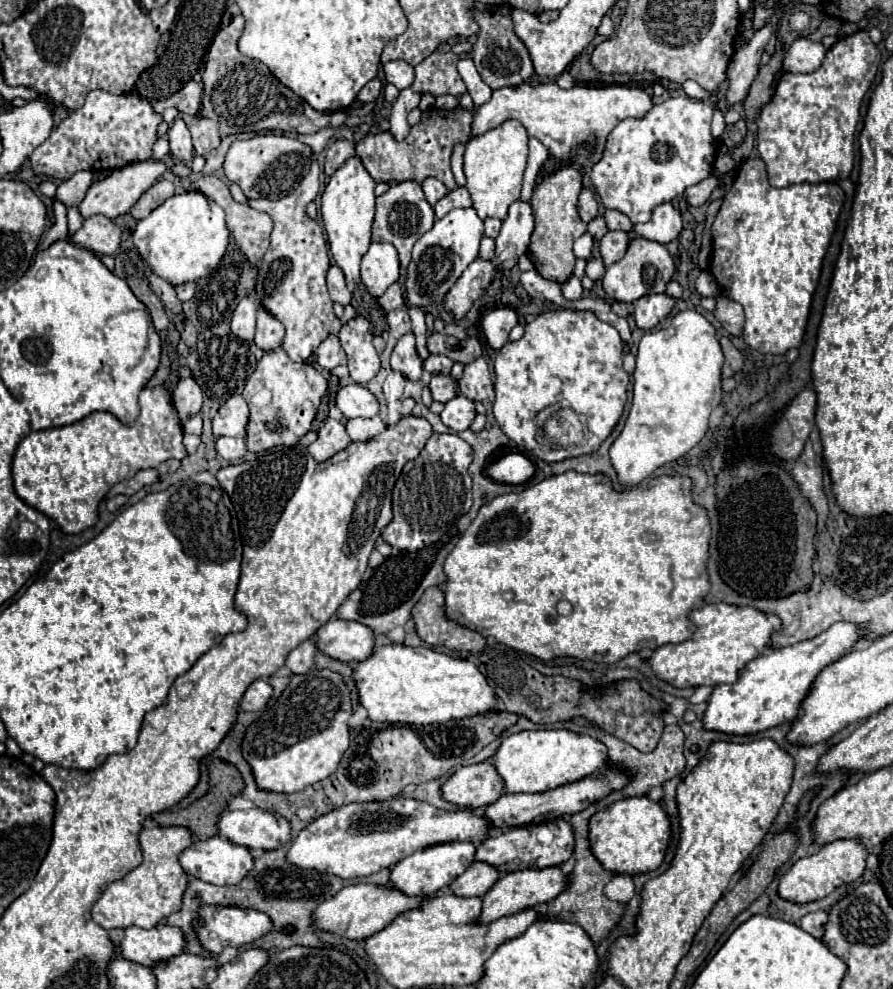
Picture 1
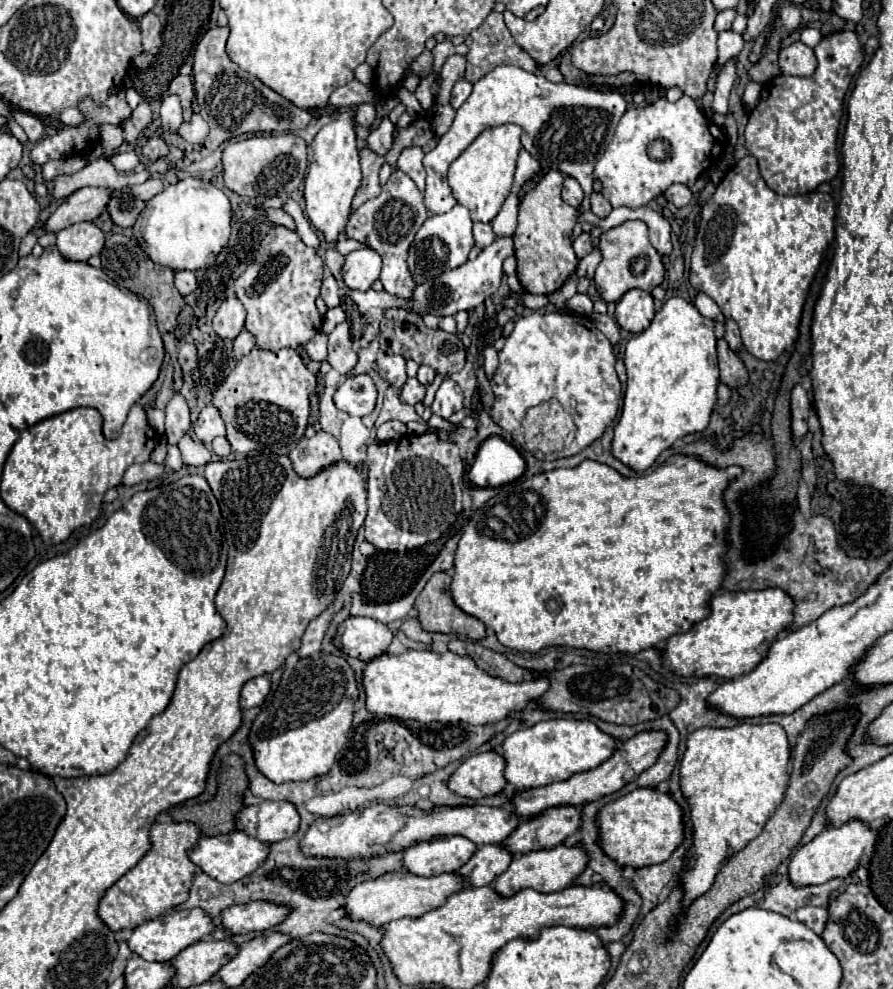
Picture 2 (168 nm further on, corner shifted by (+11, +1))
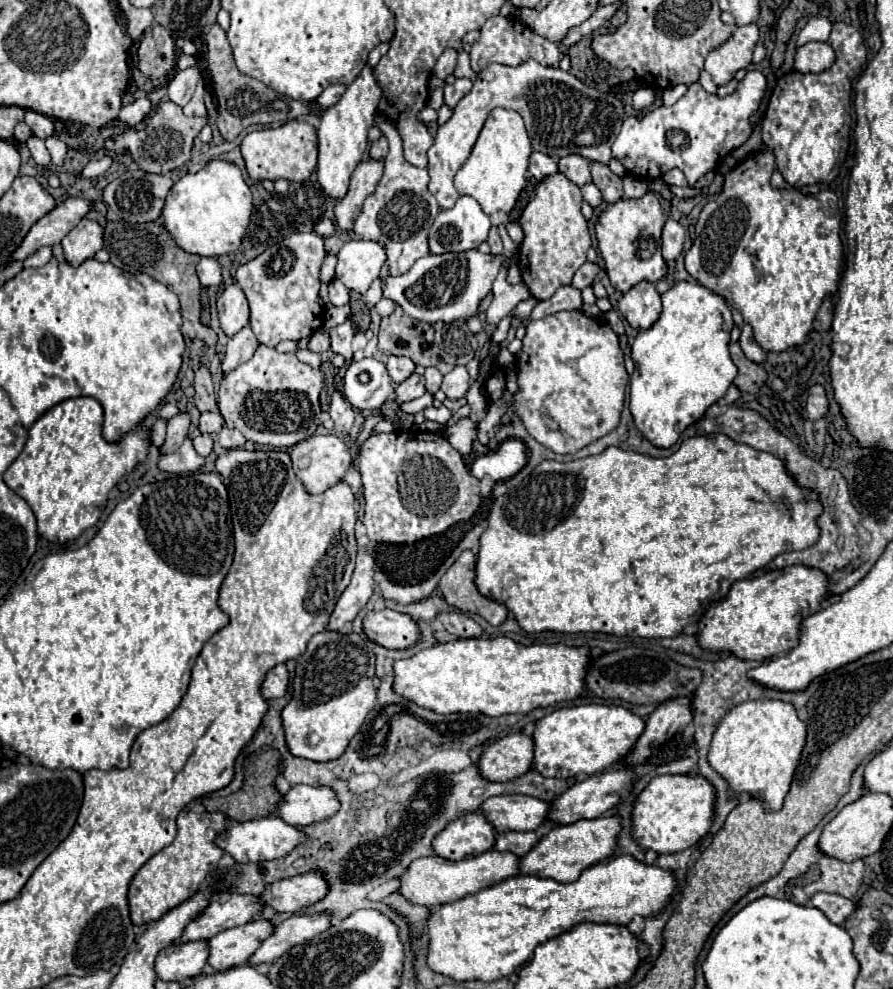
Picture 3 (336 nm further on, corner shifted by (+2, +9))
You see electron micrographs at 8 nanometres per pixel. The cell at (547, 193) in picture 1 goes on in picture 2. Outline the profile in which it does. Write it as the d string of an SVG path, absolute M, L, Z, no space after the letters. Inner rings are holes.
M550 170L520 202L518 226L514 232L514 256L518 260L518 280L530 294L548 296L560 290L560 286L568 280L570 274L576 272L578 266L578 258L570 240L578 212L562 200L562 182L564 176L558 170Z

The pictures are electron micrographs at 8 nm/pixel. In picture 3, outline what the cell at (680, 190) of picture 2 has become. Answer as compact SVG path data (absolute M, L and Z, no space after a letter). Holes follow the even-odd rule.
M669 170L667 174L663 174L663 180L671 186L687 186L687 180L685 180L685 174L681 170Z

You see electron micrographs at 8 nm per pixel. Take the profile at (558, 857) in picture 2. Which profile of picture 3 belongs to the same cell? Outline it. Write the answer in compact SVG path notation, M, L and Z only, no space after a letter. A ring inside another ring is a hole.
M617 816L607 818L595 818L595 820L579 820L569 826L553 826L547 836L543 836L537 846L533 846L519 862L519 872L525 876L539 876L539 878L553 878L561 884L569 884L577 880L577 876L589 868L595 866L601 860L607 860L617 842L617 834L621 830Z

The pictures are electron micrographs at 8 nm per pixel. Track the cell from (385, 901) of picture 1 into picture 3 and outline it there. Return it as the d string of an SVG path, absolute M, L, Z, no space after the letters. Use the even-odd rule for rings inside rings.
M489 850L483 852L479 856L473 858L465 858L459 862L451 862L451 860L443 860L439 856L429 856L429 858L421 858L415 860L401 876L399 876L399 894L405 896L407 902L411 904L421 904L421 906L441 906L441 904L449 904L453 900L465 898L481 888L493 886L501 880L507 880L511 876L519 876L519 858L511 852L497 852L497 850Z

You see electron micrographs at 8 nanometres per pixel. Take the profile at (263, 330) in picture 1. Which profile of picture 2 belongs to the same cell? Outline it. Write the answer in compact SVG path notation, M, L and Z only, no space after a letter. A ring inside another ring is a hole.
M242 330L236 338L234 338L234 346L232 346L232 358L240 360L242 356L250 354L250 350L254 348L256 340L252 340L252 334L248 330Z

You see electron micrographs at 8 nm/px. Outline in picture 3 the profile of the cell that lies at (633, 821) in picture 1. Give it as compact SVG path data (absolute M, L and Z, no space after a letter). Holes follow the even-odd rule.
M655 776L639 792L631 820L631 834L641 848L657 854L673 854L695 846L711 828L715 790L703 776Z

